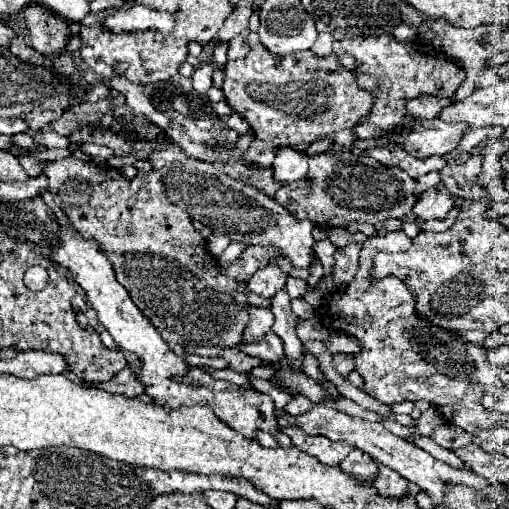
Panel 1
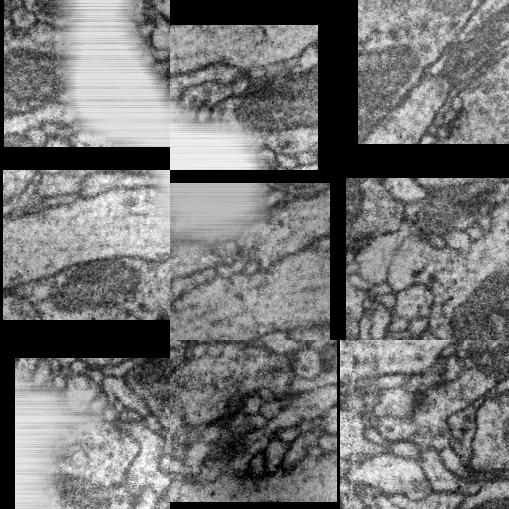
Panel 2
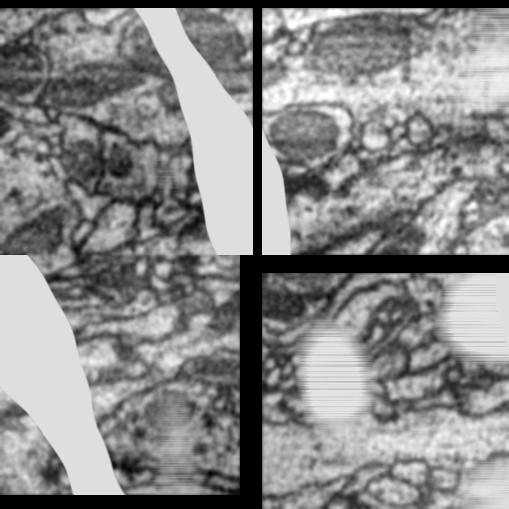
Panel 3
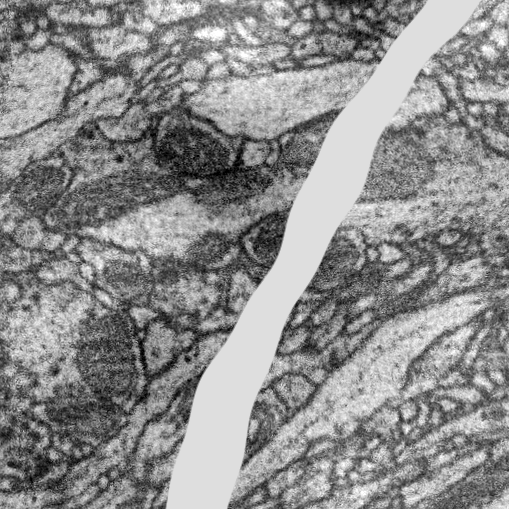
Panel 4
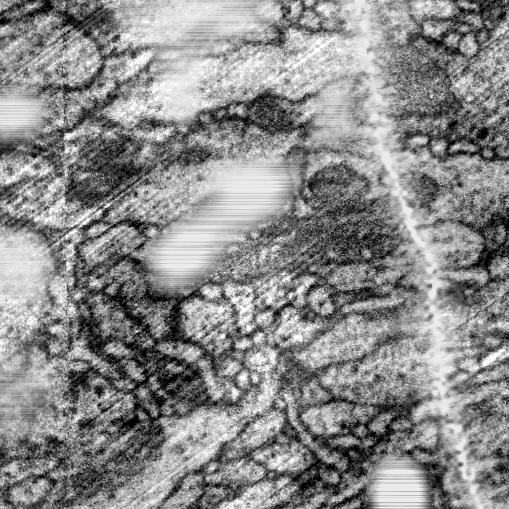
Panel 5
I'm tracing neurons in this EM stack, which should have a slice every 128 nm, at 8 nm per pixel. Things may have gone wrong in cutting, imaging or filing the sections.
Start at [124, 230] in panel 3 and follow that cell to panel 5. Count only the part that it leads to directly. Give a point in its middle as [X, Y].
[211, 324]

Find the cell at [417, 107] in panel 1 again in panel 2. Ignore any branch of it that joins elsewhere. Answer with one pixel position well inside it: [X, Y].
[441, 480]

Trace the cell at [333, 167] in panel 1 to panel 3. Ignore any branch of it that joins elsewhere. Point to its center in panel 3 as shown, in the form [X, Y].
[133, 174]

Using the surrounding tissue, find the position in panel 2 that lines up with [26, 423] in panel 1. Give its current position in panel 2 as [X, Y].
[146, 233]

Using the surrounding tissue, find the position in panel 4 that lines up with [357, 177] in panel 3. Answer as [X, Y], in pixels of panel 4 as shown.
[382, 291]

